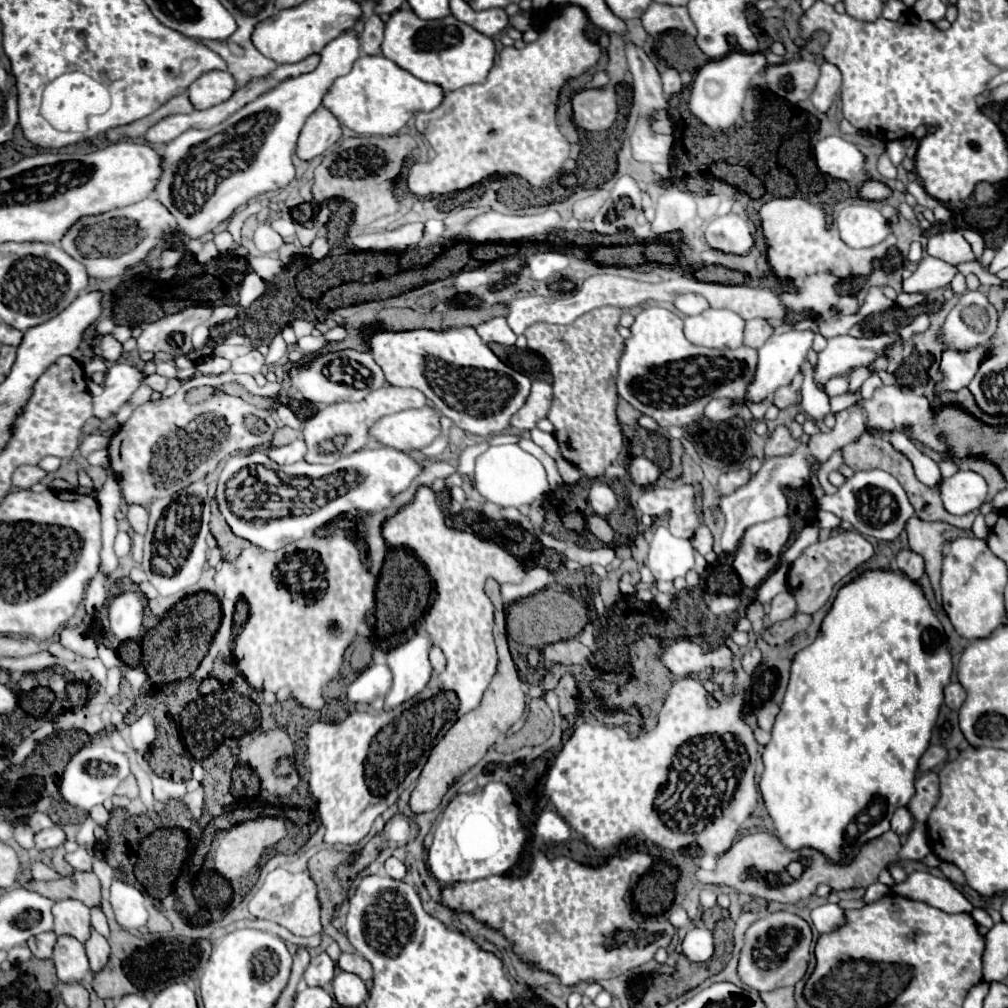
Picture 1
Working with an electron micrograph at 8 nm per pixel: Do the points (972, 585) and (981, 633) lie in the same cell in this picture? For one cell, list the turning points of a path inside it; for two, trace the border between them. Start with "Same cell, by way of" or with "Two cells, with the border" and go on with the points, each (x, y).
Same cell, by way of (971, 609)

